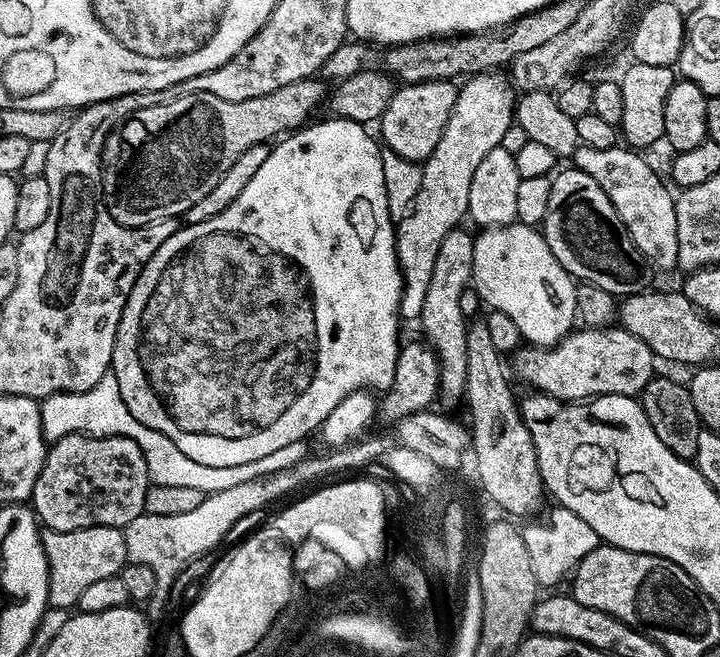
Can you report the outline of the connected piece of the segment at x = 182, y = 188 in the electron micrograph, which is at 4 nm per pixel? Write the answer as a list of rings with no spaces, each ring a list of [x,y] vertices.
[[[309,78],[307,80],[299,80],[298,82],[290,82],[290,86],[281,86],[279,90],[273,90],[270,94],[262,94],[262,98],[246,98],[246,102],[226,102],[226,98],[218,98],[215,94],[187,92],[178,98],[170,98],[161,104],[139,108],[137,112],[133,112],[127,120],[123,121],[119,127],[109,134],[104,143],[104,148],[100,151],[100,165],[102,166],[100,194],[104,208],[119,224],[130,226],[131,228],[141,228],[150,222],[183,217],[184,213],[190,210],[190,206],[194,206],[194,202],[199,202],[201,198],[206,198],[206,194],[210,194],[210,190],[214,190],[215,184],[218,183],[218,178],[222,178],[222,174],[226,174],[226,170],[230,170],[230,166],[234,166],[235,160],[245,150],[250,150],[250,146],[268,144],[275,141],[281,134],[291,134],[302,128],[312,118],[310,117],[312,111],[319,104],[321,107],[325,103],[326,88],[324,92],[324,87],[326,87],[326,84],[323,79]]]

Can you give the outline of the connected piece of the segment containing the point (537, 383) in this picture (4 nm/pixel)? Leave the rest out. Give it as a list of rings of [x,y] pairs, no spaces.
[[[619,326],[605,328],[581,327],[564,336],[551,348],[537,348],[535,346],[521,346],[511,353],[512,368],[520,380],[529,384],[529,389],[545,396],[552,396],[555,400],[565,402],[587,402],[598,396],[635,396],[639,397],[647,383],[652,380],[657,371],[657,357],[652,355],[650,346],[625,328]]]

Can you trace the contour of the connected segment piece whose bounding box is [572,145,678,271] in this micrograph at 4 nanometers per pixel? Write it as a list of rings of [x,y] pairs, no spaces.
[[[580,145],[572,157],[573,167],[589,174],[602,187],[618,210],[631,240],[655,269],[670,270],[678,266],[678,224],[675,195],[671,187],[641,157],[639,151],[624,146],[594,150]]]

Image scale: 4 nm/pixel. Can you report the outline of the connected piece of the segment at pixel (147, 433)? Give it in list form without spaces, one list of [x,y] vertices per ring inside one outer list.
[[[111,371],[98,382],[98,386],[85,392],[59,392],[44,397],[40,413],[44,439],[48,442],[75,432],[85,432],[91,436],[125,436],[138,442],[138,450],[142,450],[146,458],[148,479],[153,484],[144,503],[149,515],[169,516],[194,510],[202,504],[206,494],[230,490],[234,486],[242,486],[242,482],[259,480],[266,472],[265,465],[258,460],[242,466],[205,466],[202,462],[194,462],[194,458],[186,458],[186,454],[182,454],[182,450],[178,450],[178,446],[170,442],[166,434],[150,430],[150,426],[142,426],[142,422],[130,414],[126,402],[122,402],[118,378]]]

